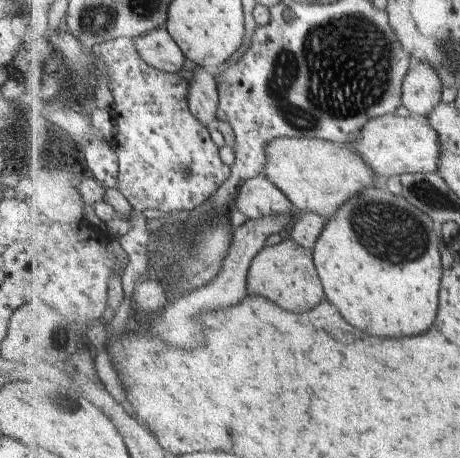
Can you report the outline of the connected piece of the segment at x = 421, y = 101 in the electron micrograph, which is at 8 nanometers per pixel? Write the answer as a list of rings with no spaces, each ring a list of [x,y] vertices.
[[[415,60],[404,79],[403,105],[413,116],[427,118],[440,106],[444,86],[431,65]]]

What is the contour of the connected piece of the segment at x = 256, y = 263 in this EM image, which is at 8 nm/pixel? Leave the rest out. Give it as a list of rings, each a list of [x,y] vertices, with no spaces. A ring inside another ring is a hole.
[[[294,239],[267,246],[252,261],[248,273],[248,294],[268,299],[291,313],[310,312],[324,302],[324,285],[313,264],[313,254]]]

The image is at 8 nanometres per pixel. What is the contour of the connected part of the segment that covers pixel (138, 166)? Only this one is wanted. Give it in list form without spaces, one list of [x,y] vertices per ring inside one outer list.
[[[120,37],[100,43],[93,52],[107,65],[109,88],[114,99],[110,111],[117,128],[113,143],[114,152],[119,160],[118,190],[137,211],[156,220],[164,220],[171,212],[193,210],[201,206],[212,194],[223,190],[230,180],[232,168],[222,160],[220,148],[213,142],[209,129],[192,114],[190,108],[190,82],[177,74],[158,70],[141,57],[136,40]]]

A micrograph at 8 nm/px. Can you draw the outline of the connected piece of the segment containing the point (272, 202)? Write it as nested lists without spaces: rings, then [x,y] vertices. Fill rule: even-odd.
[[[265,175],[242,182],[234,206],[247,220],[289,215],[295,209],[291,200]]]

